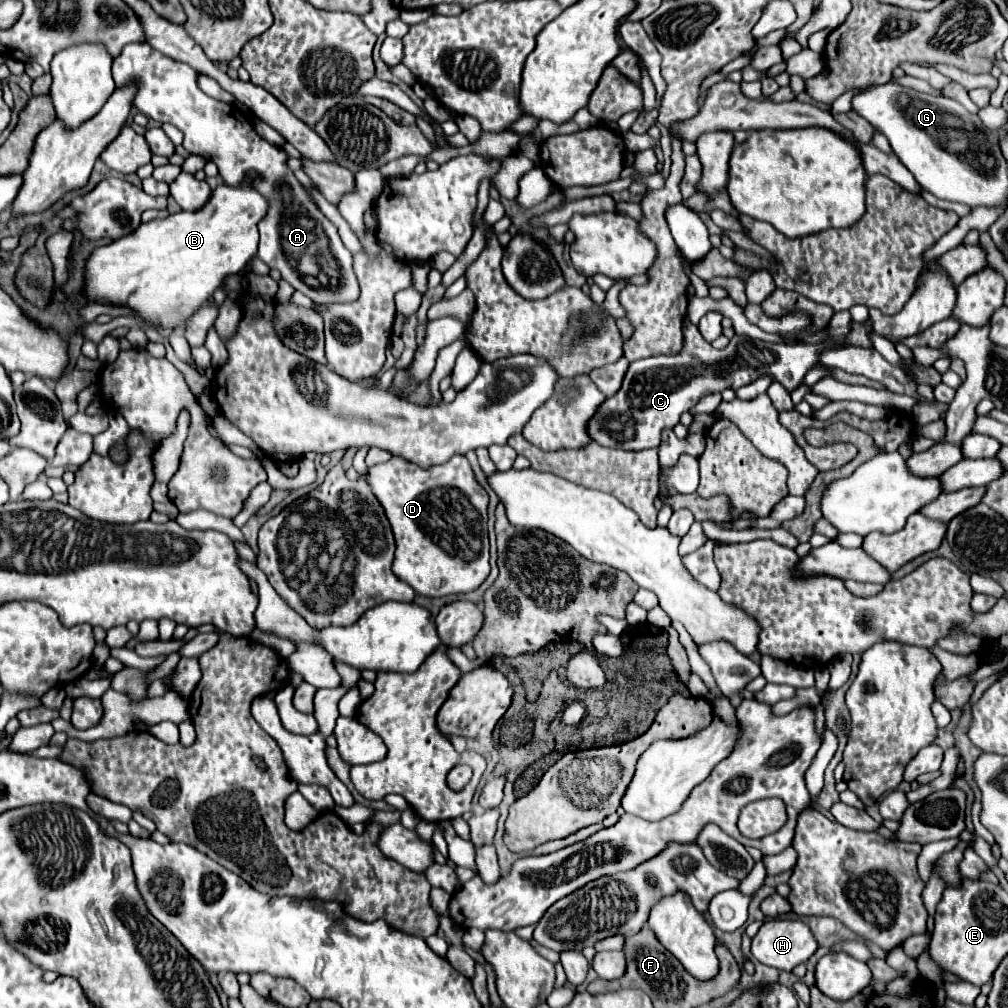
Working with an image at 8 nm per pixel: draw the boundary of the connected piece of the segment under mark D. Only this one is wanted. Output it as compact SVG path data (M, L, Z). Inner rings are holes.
M392 456L388 462L368 468L368 482L372 484L372 490L390 520L396 538L396 558L392 570L402 582L410 584L422 596L440 598L448 594L472 592L488 578L488 494L476 480L466 456L454 456L446 464L432 466L428 470L404 458Z

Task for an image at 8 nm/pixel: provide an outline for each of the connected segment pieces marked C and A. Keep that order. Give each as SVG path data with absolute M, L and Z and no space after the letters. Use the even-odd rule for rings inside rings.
M846 310L842 312L834 312L832 320L830 320L830 340L824 344L799 343L796 345L786 344L770 344L770 342L762 342L762 340L752 340L748 336L734 336L730 340L730 344L722 350L716 350L714 346L710 346L698 332L698 328L686 320L682 326L684 332L684 346L678 354L670 354L670 356L652 356L646 360L636 360L630 364L622 388L618 390L616 396L608 398L596 412L596 416L590 420L588 424L588 434L590 438L600 444L600 446L608 446L608 448L622 448L622 450L644 450L644 448L658 448L660 444L660 432L664 428L674 428L680 420L680 416L684 412L688 412L694 402L698 402L702 396L706 394L716 394L722 392L726 388L730 390L738 390L740 386L746 386L754 380L758 380L760 376L772 376L774 380L778 380L786 390L794 390L802 384L804 374L818 362L818 352L822 352L824 348L838 348L840 344L836 342L838 338L844 340L844 336L850 330L850 314Z
M146 42L126 44L122 54L116 56L112 62L112 74L114 74L116 88L136 84L138 90L136 90L132 104L144 116L150 116L152 120L174 124L184 134L184 148L190 154L198 154L198 156L204 156L206 160L212 160L218 166L220 176L224 178L224 184L240 186L242 178L246 178L250 170L254 170L256 174L262 174L262 178L254 180L254 186L258 186L258 190L266 194L266 198L270 198L268 216L258 224L258 230L260 230L258 258L262 262L266 262L270 268L278 268L284 280L288 280L296 290L306 294L314 302L352 302L358 298L360 290L358 290L358 280L352 270L352 254L344 248L336 226L318 210L318 206L314 206L314 202L310 202L310 194L306 194L306 188L296 180L294 172L288 168L286 162L290 156L284 148L274 146L266 142L264 138L260 138L256 130L252 128L250 120L244 118L244 114L236 110L232 104L224 104L220 100L210 98L206 92L202 92L198 86L198 72L194 72L192 66L164 56L162 52L154 50Z

